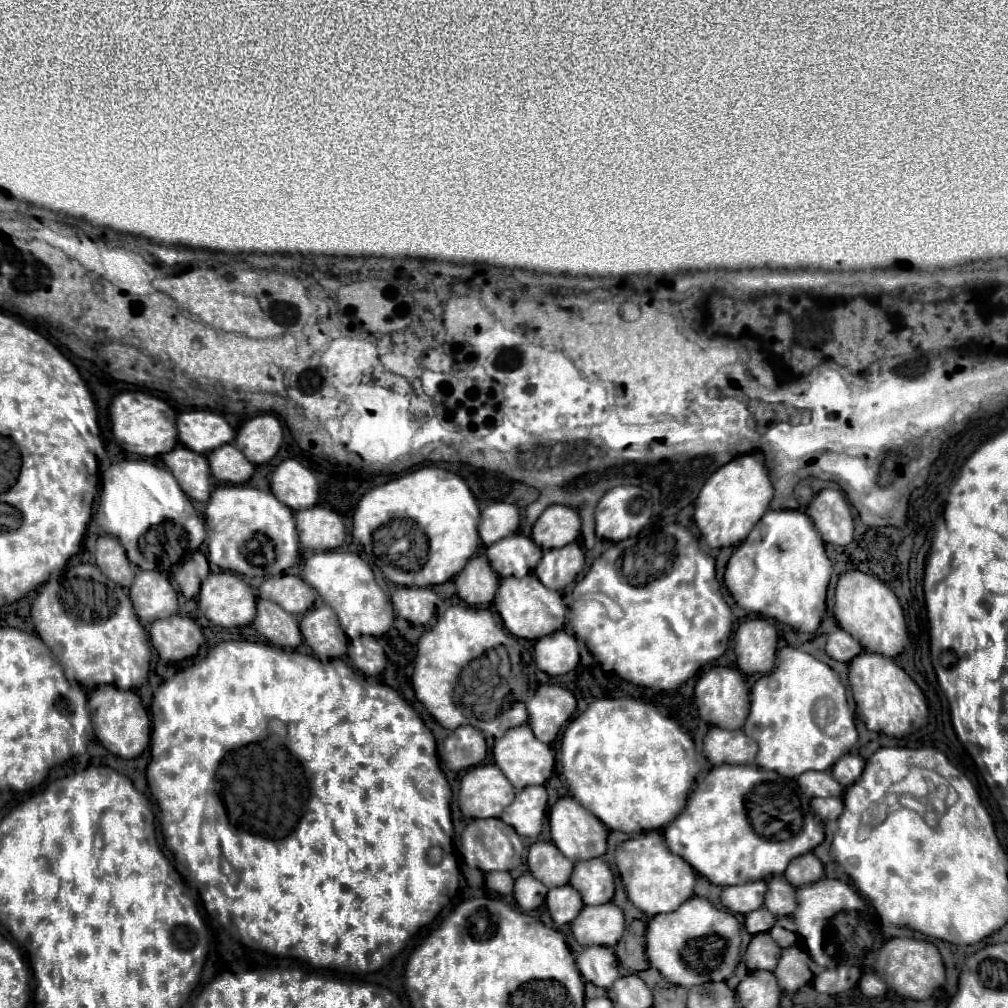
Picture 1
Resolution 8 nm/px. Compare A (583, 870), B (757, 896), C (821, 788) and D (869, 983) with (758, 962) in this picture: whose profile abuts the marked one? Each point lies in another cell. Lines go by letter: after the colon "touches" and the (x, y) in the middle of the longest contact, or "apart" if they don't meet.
A: apart
B: apart
C: apart
D: apart

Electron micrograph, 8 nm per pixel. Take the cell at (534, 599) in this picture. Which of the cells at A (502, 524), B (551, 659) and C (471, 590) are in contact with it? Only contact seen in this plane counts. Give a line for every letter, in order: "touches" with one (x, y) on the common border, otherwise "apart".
A: apart
B: touches (548, 633)
C: touches (496, 591)

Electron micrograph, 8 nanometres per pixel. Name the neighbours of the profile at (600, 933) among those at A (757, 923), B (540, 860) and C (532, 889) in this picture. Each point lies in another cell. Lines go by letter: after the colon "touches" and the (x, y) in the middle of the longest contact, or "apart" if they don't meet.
A: apart
B: apart
C: apart

